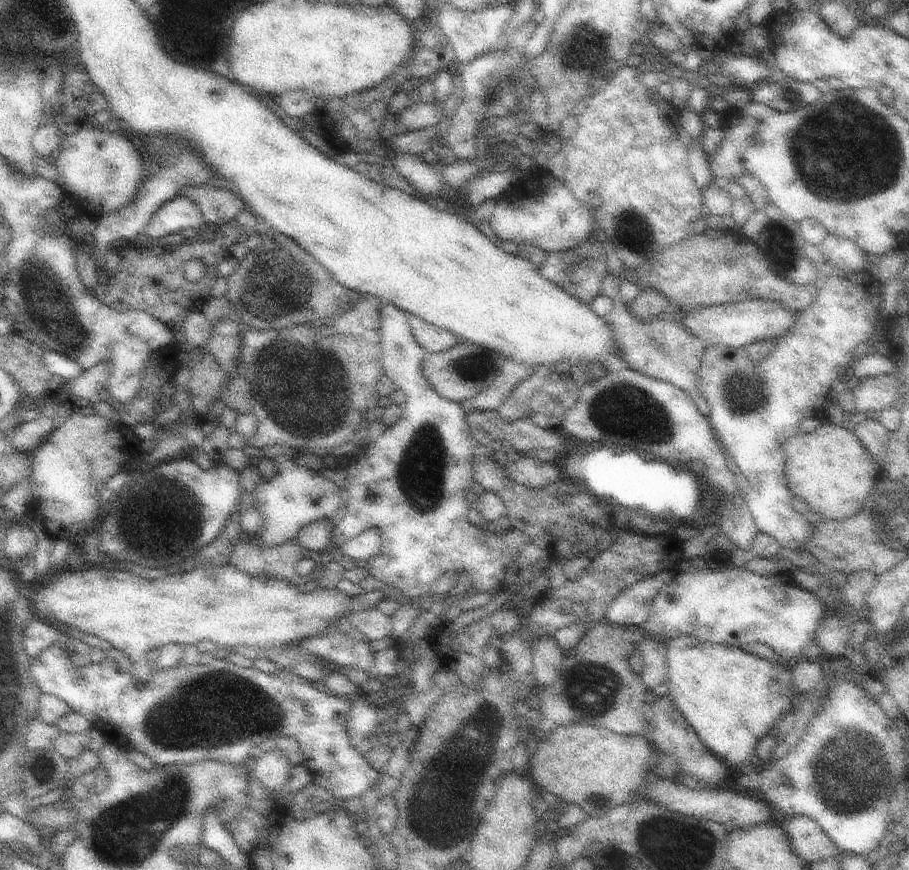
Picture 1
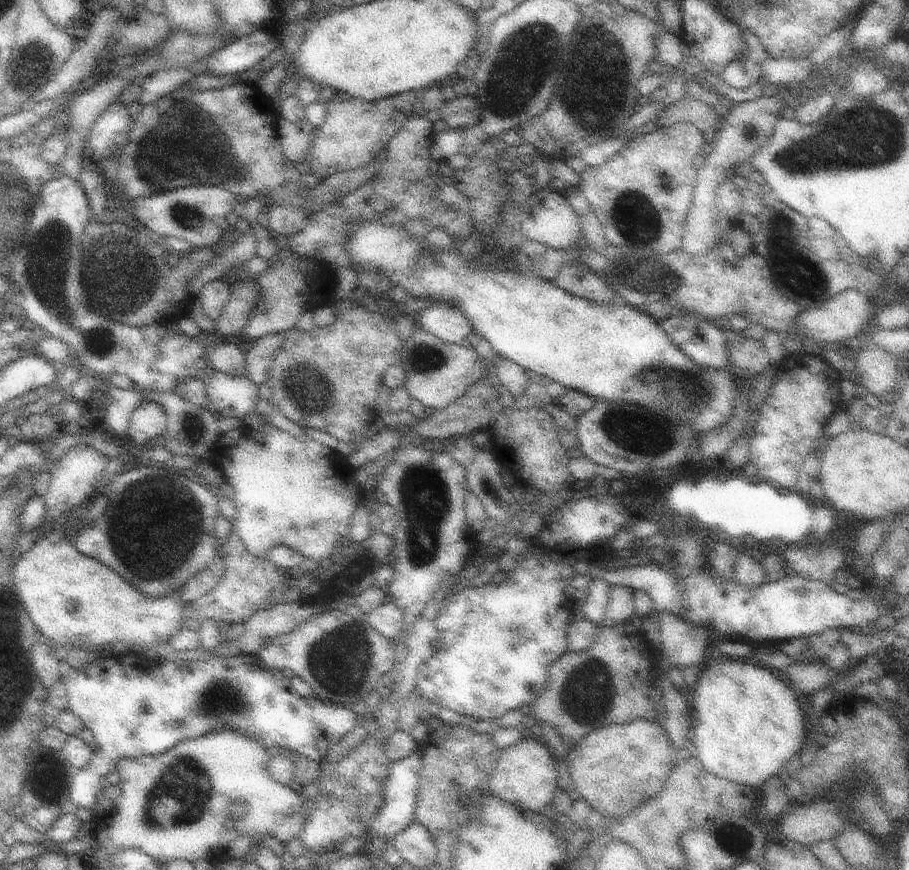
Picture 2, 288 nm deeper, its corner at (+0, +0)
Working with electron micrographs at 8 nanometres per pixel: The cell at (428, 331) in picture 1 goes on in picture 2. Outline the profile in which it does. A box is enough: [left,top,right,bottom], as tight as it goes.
[417,302,473,344]

